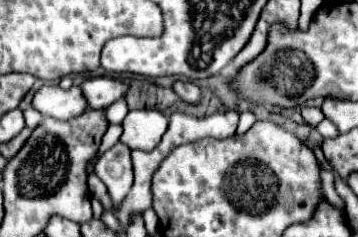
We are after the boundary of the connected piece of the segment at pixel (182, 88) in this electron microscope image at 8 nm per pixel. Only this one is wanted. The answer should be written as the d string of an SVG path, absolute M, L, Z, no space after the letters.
M175 81L173 89L187 103L199 103L199 99L201 99L201 91L193 81Z

